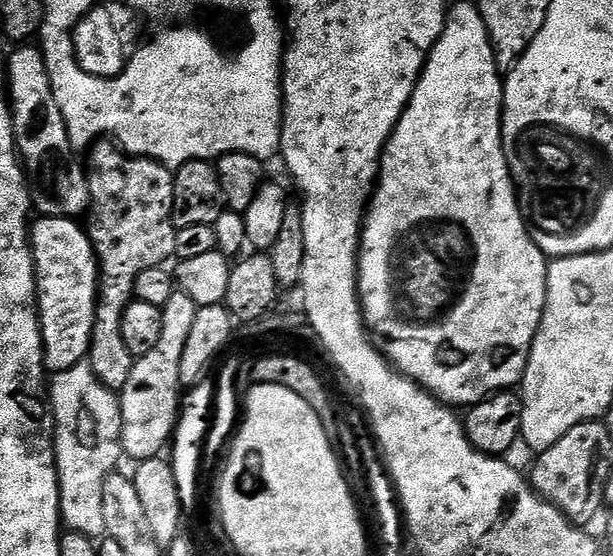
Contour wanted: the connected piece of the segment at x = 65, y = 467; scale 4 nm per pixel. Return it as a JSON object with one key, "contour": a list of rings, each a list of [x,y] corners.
{"contour":[[[86,361],[69,367],[69,371],[54,374],[49,381],[49,404],[55,418],[55,466],[59,476],[59,516],[70,532],[92,539],[105,534],[105,506],[101,503],[101,487],[111,473],[120,468],[119,457],[124,456],[121,443],[121,407],[116,390],[106,389],[93,375],[93,367]]]}

